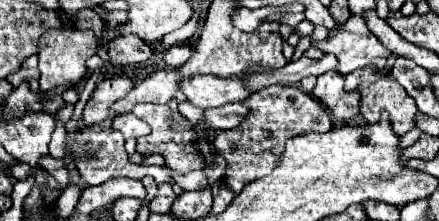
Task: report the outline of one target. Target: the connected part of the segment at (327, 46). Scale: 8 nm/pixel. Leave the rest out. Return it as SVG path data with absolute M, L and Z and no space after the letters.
M351 16L345 24L329 30L329 36L323 42L311 42L311 46L319 48L323 54L337 56L337 72L347 76L361 68L385 70L385 62L391 52L369 32L365 20L361 16Z

